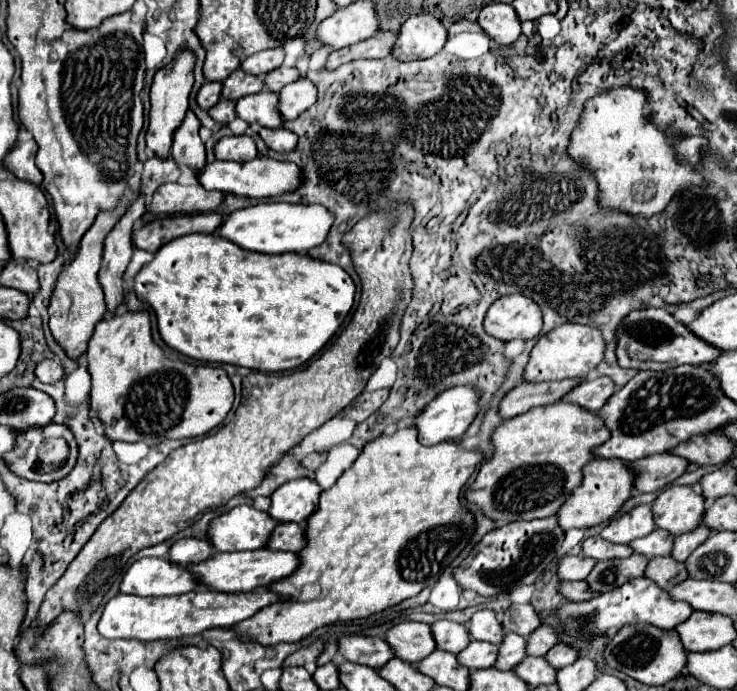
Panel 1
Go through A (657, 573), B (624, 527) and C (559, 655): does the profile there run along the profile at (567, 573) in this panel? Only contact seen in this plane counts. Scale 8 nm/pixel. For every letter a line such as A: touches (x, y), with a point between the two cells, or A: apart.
A: apart
B: apart
C: apart

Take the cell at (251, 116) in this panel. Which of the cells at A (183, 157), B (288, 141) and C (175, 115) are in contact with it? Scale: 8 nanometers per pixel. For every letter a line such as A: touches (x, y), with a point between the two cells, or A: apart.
A: apart
B: touches (268, 127)
C: apart

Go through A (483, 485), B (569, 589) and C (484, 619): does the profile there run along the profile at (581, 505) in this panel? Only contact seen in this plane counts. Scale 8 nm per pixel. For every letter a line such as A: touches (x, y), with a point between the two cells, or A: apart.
A: touches (576, 487)
B: apart
C: apart

